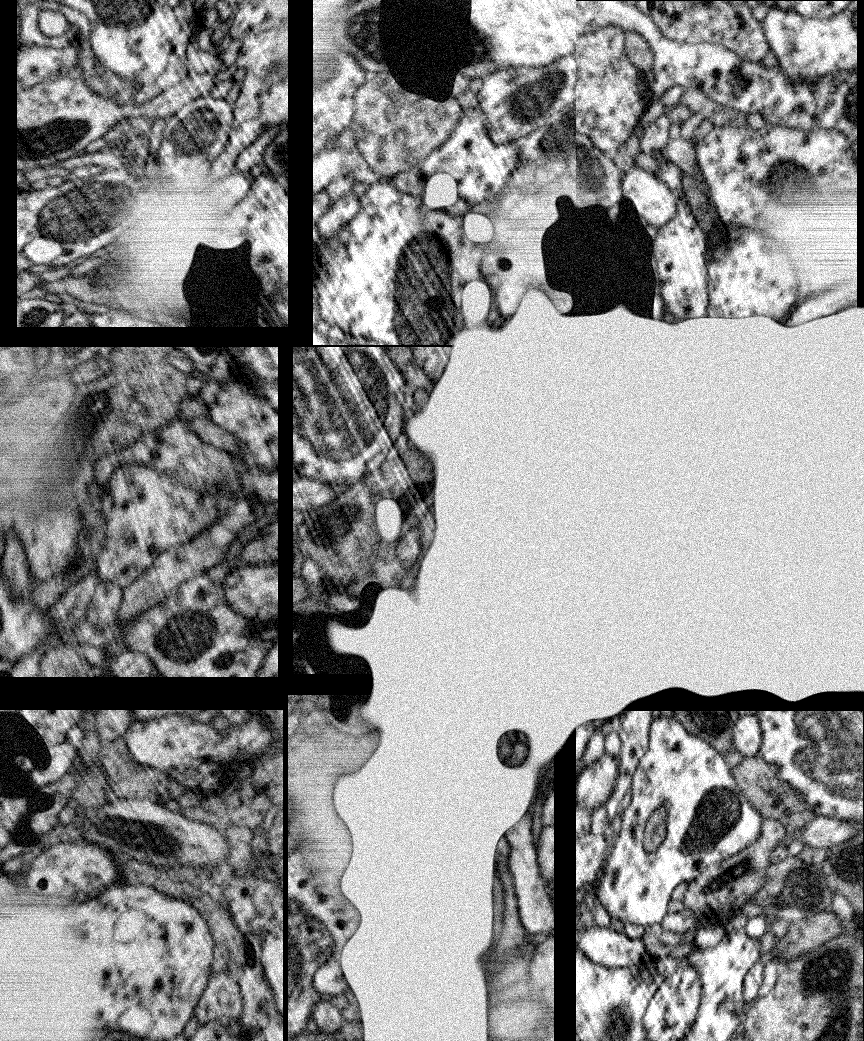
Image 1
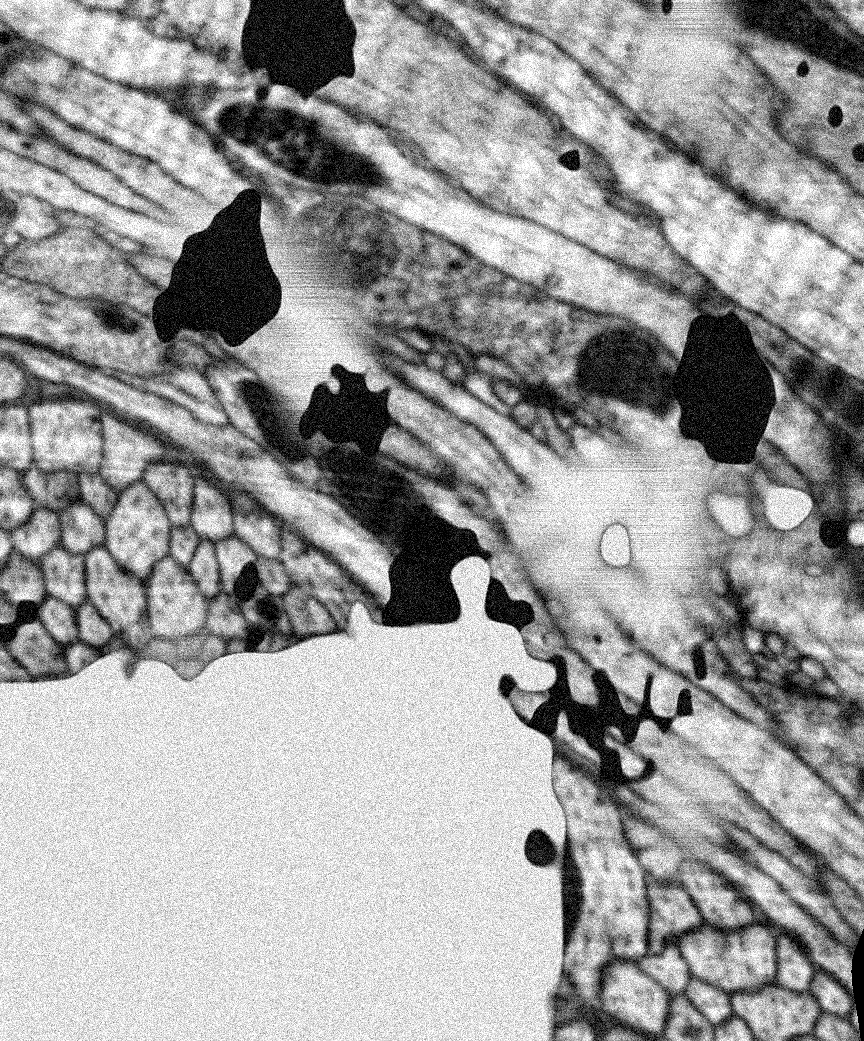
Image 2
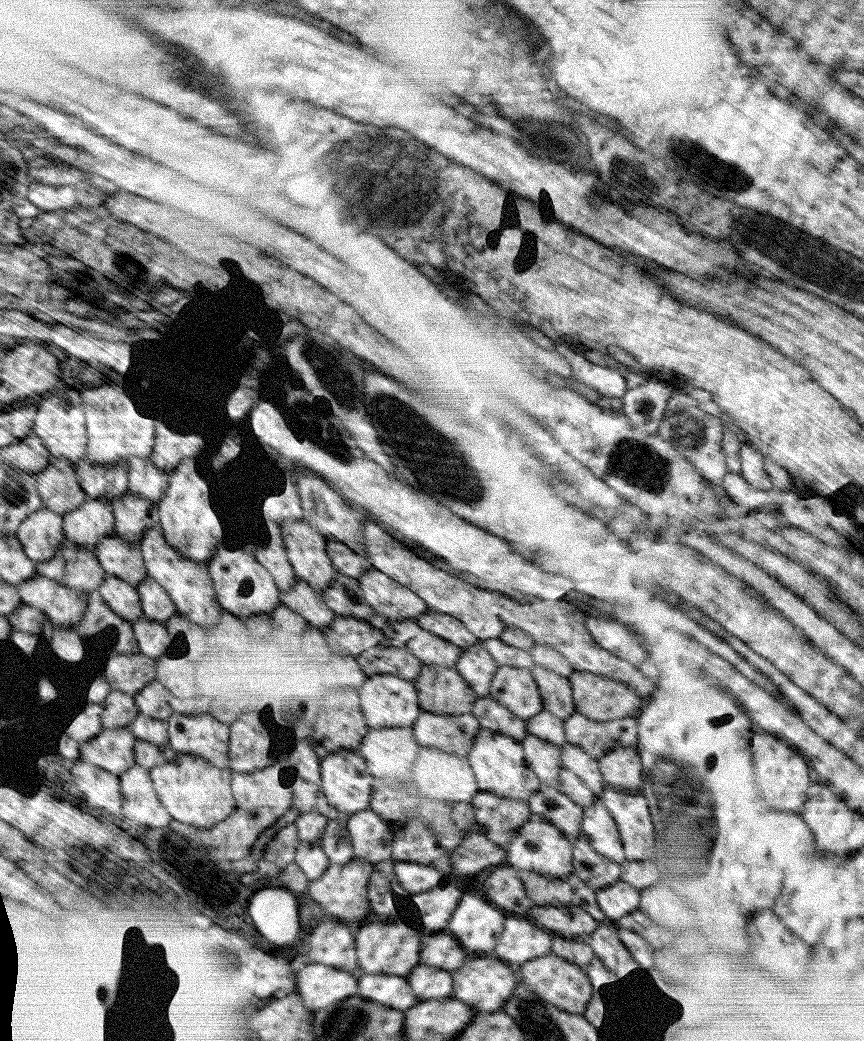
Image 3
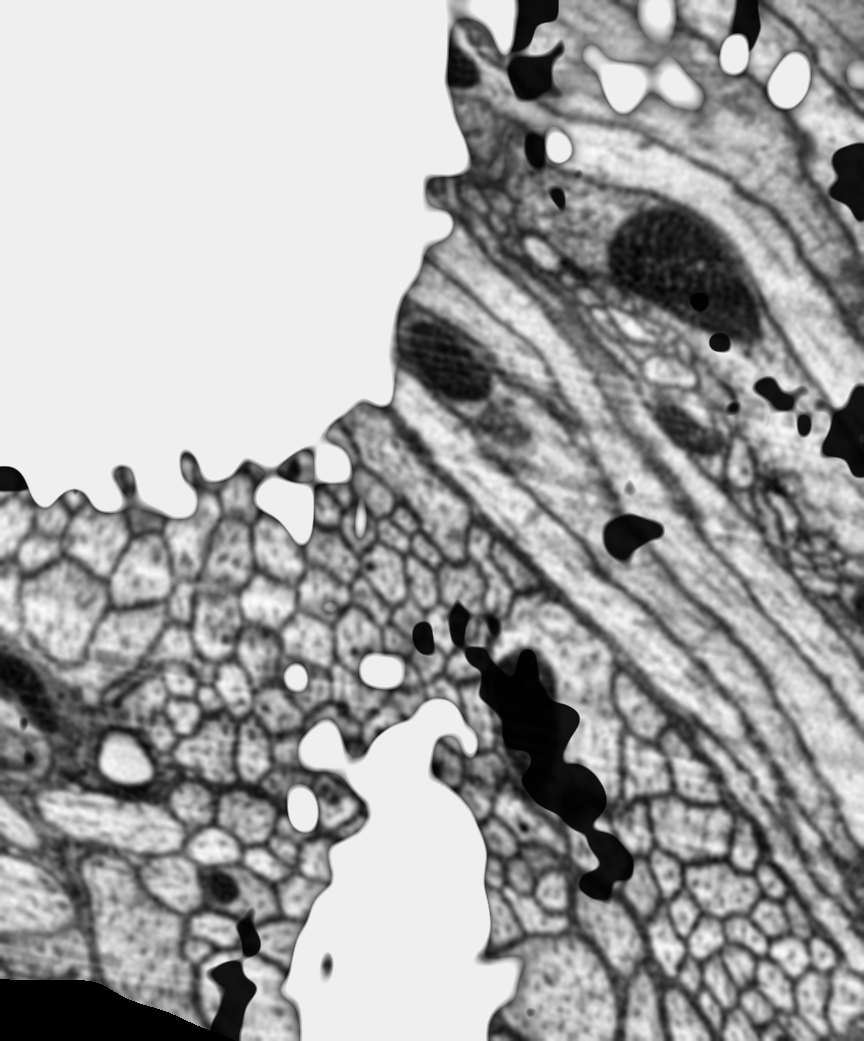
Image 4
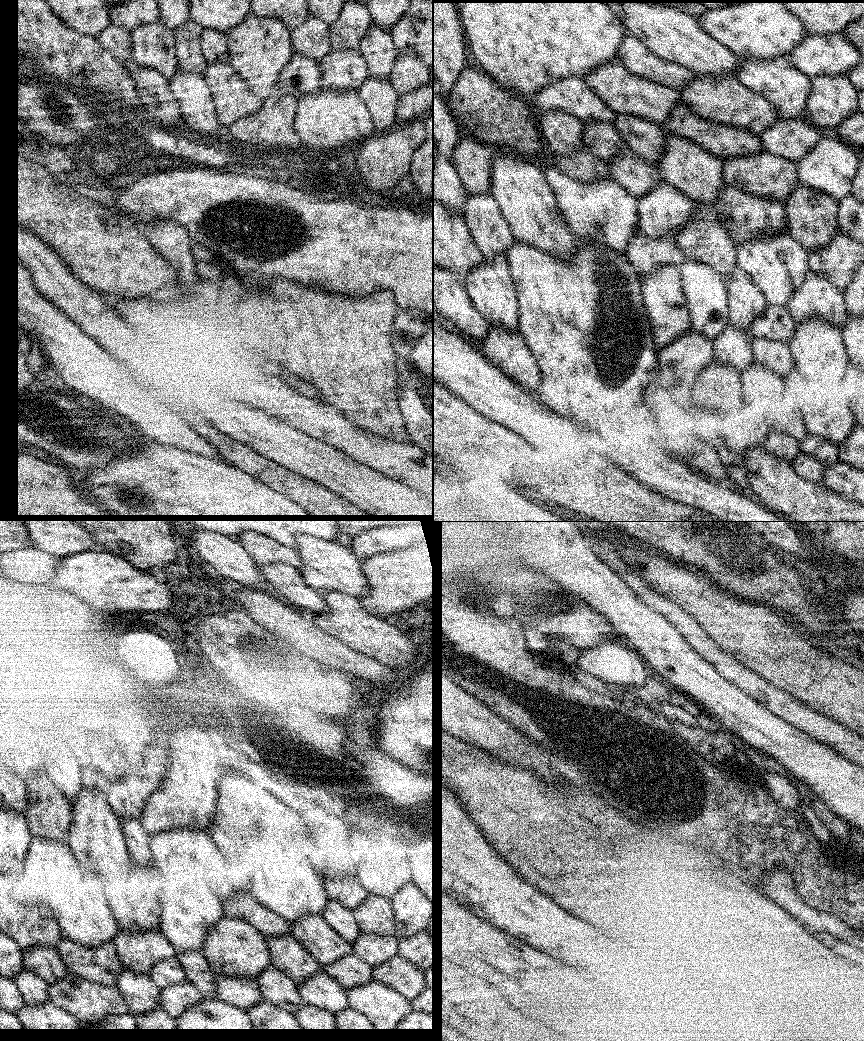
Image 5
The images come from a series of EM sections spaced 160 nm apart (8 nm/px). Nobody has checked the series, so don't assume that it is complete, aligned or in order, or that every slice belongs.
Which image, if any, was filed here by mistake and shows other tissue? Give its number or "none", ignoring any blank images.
1

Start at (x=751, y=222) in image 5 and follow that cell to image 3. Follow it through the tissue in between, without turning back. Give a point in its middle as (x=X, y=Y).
(x=543, y=891)

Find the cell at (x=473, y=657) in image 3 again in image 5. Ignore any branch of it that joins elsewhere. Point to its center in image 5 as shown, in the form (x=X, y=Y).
(x=861, y=448)

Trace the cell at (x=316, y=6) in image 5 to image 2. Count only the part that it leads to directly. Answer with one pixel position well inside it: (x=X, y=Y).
(x=66, y=577)

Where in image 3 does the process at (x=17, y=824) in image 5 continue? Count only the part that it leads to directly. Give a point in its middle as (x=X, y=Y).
(x=443, y=776)

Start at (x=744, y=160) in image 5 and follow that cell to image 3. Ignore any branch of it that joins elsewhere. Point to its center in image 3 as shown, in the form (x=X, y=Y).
(x=569, y=920)

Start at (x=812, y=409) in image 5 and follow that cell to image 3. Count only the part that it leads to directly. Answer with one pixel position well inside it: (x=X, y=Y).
(x=515, y=687)

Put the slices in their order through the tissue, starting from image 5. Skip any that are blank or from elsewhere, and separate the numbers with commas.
5, 4, 2, 3

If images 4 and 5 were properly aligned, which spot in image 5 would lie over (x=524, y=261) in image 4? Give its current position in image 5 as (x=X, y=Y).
(x=780, y=752)

